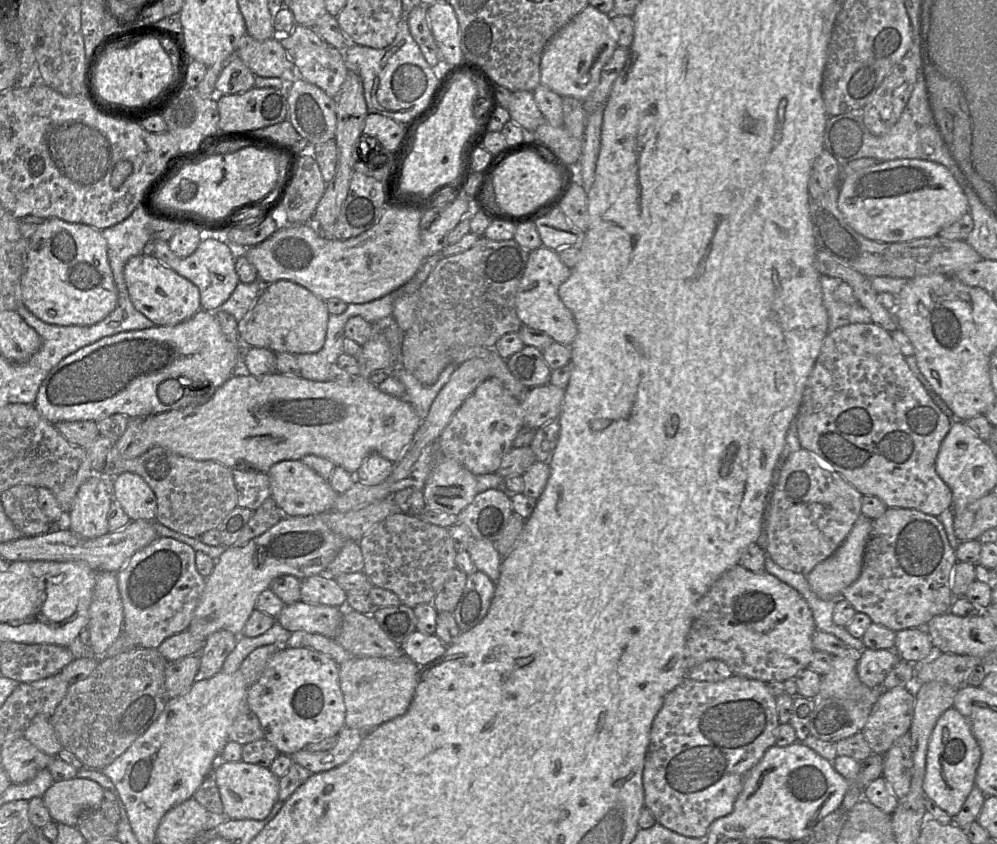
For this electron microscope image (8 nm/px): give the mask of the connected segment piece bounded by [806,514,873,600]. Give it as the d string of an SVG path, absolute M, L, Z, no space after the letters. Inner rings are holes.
M861 514L838 549L806 575L808 584L816 596L825 600L842 598L843 590L857 580L861 572L863 554L871 534L872 524L871 519Z

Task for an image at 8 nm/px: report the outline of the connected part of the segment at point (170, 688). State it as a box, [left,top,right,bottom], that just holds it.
[165,654,199,699]

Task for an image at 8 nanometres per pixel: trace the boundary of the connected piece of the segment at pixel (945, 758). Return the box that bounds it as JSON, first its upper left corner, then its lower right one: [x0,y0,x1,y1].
[923,706,981,820]

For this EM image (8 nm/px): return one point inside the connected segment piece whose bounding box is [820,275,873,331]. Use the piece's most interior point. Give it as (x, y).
(840, 314)

